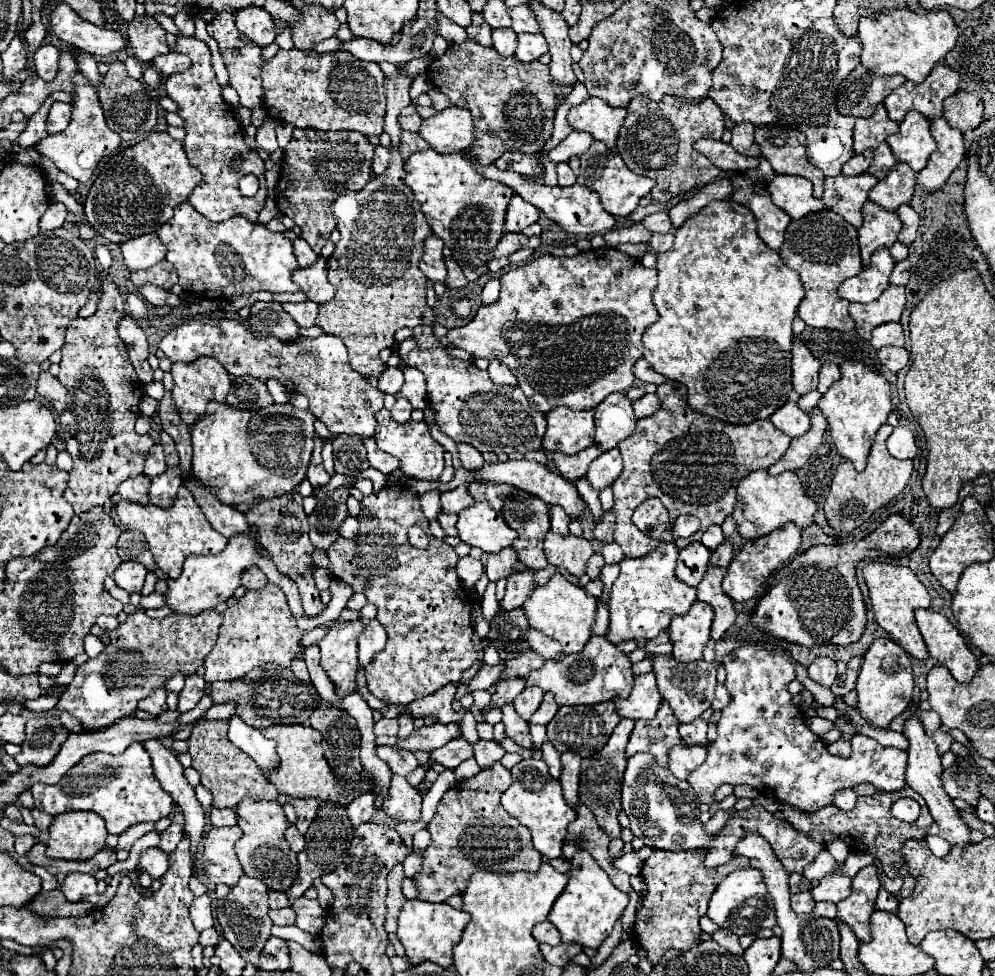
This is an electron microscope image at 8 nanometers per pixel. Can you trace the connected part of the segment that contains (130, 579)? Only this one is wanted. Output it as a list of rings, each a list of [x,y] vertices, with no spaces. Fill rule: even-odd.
[[[123,561],[119,565],[119,569],[113,573],[115,583],[125,589],[127,593],[141,593],[143,589],[143,581],[145,581],[147,569],[141,563],[135,561]]]

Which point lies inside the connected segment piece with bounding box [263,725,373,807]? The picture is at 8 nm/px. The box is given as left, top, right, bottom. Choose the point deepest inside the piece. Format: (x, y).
(304, 772)

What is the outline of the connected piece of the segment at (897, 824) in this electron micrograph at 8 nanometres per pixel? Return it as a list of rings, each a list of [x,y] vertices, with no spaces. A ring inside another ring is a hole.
[[[905,785],[905,787],[899,789],[899,791],[891,791],[891,793],[875,793],[875,795],[871,795],[871,797],[859,797],[859,799],[857,799],[857,805],[855,805],[851,811],[841,811],[841,809],[837,809],[835,805],[827,805],[827,807],[823,807],[821,811],[817,811],[817,813],[813,813],[813,815],[803,815],[801,811],[797,811],[795,807],[789,807],[787,803],[781,805],[781,811],[783,811],[783,815],[785,815],[785,821],[787,821],[795,831],[811,837],[813,841],[817,841],[817,843],[821,843],[821,845],[829,845],[833,839],[841,839],[841,841],[845,841],[847,847],[851,847],[851,851],[861,851],[861,853],[867,853],[867,855],[877,857],[877,859],[881,861],[883,871],[885,871],[885,875],[887,875],[889,879],[895,877],[895,871],[893,871],[891,865],[893,865],[893,863],[899,863],[899,865],[901,865],[901,873],[899,873],[899,875],[903,877],[905,883],[903,883],[903,889],[899,891],[897,901],[901,901],[903,897],[911,895],[911,891],[915,889],[917,879],[909,873],[909,869],[907,869],[907,865],[905,865],[905,861],[903,861],[903,857],[901,857],[901,849],[903,849],[905,841],[909,841],[909,839],[925,841],[927,831],[929,831],[933,819],[931,819],[931,815],[929,815],[929,809],[925,807],[925,801],[921,799],[921,795],[915,793],[909,785]],[[899,797],[911,797],[911,799],[919,801],[919,805],[921,805],[921,815],[919,815],[919,819],[917,819],[915,823],[903,823],[903,821],[899,821],[899,819],[895,819],[895,817],[891,815],[891,805],[893,805]]]

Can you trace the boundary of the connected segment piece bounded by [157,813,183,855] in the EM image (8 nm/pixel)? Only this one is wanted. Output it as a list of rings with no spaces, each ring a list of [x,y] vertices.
[[[173,813],[173,823],[161,833],[161,841],[159,841],[159,849],[163,851],[163,853],[171,853],[175,847],[177,847],[177,843],[179,843],[179,839],[183,837],[183,815],[175,815]]]

